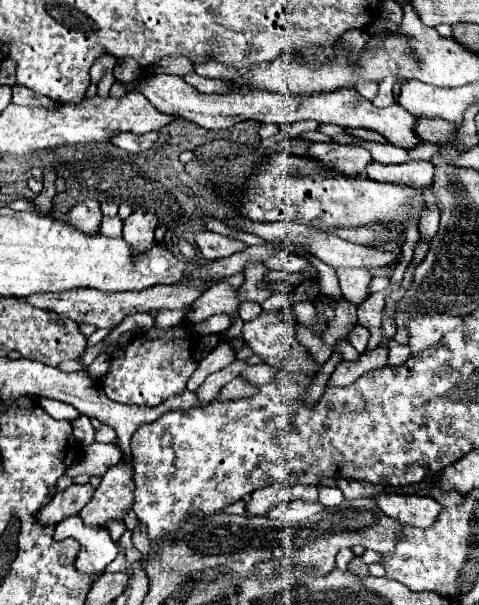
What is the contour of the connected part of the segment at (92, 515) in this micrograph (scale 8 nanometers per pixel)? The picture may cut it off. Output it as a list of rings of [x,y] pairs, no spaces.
[[[116,464],[96,488],[92,500],[82,508],[80,518],[88,526],[106,526],[110,520],[122,520],[134,504],[132,464]]]

